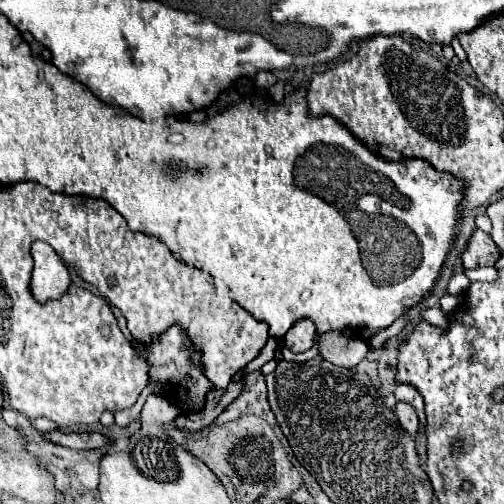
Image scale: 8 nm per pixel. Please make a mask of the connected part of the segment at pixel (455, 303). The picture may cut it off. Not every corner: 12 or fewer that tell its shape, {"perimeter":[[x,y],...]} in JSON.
{"perimeter":[[444,294],[440,308],[446,314],[460,306],[460,296]]}

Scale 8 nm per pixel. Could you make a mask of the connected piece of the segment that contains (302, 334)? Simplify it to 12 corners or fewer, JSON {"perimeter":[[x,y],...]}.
{"perimeter":[[298,320],[284,337],[292,352],[316,342],[312,320]]}

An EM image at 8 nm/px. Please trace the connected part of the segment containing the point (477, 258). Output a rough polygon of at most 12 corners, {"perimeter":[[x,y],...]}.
{"perimeter":[[476,228],[462,252],[464,268],[494,266],[500,250]]}

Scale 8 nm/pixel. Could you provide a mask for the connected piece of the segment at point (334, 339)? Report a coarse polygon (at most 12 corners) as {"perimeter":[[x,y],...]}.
{"perimeter":[[342,332],[318,336],[324,360],[354,368],[368,352],[364,340]]}

